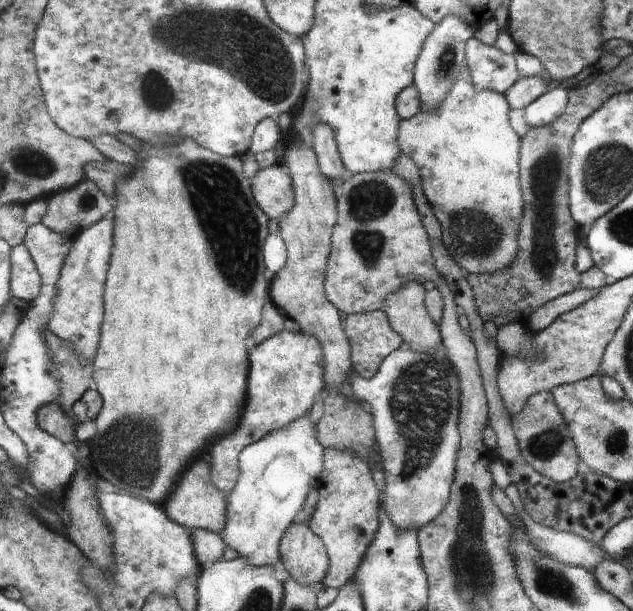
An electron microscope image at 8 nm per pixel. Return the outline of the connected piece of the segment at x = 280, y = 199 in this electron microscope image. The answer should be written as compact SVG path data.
M281 162L260 169L252 179L253 196L259 207L278 221L295 204L294 182Z

